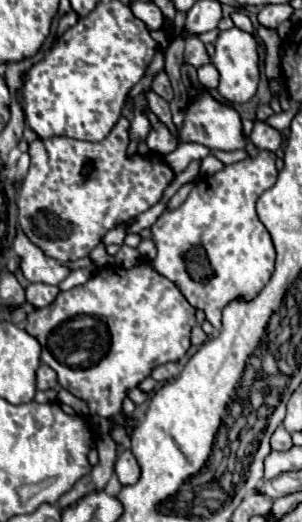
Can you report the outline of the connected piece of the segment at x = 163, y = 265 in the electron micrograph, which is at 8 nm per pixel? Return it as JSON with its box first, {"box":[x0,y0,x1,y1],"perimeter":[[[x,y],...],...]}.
{"box":[152,150,276,330],"perimeter":[[[260,150],[254,158],[202,178],[178,208],[164,210],[152,224],[158,246],[154,268],[172,280],[194,308],[204,310],[214,330],[220,330],[224,306],[238,298],[244,302],[256,298],[274,272],[274,244],[254,208],[260,194],[276,182],[274,160],[274,152]]]}

